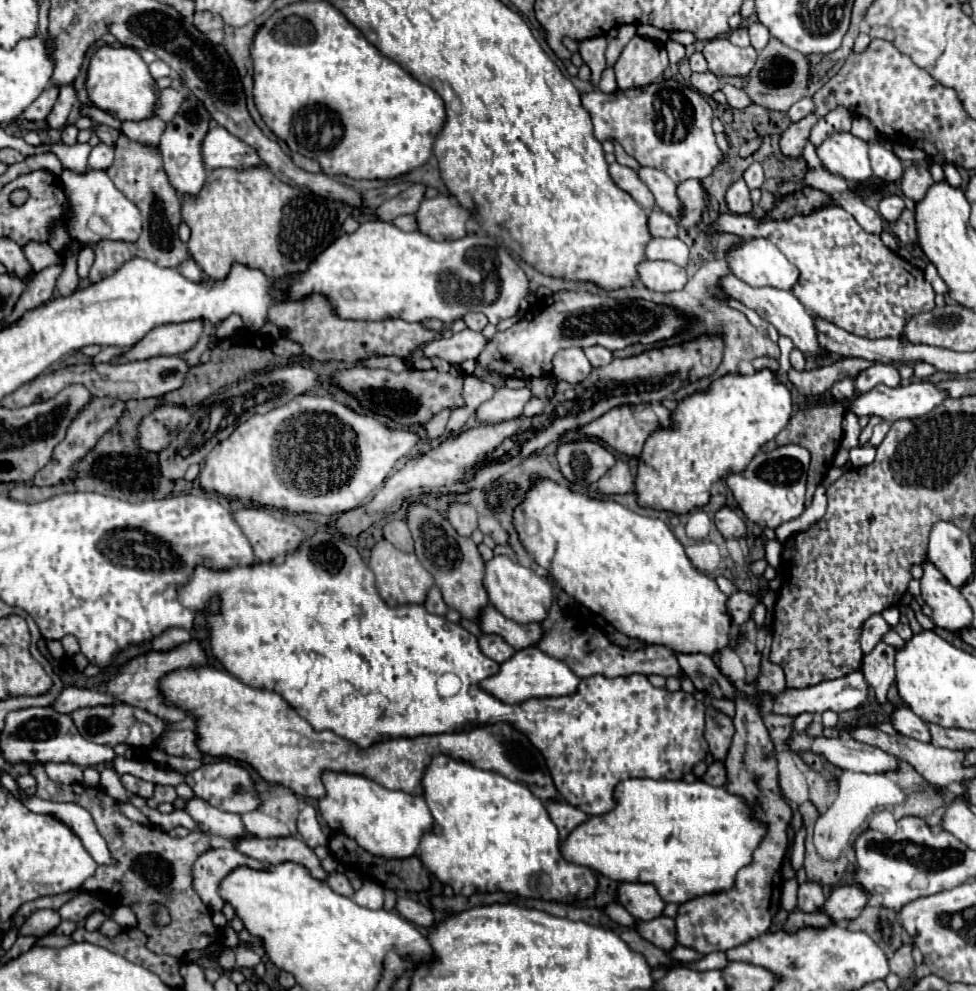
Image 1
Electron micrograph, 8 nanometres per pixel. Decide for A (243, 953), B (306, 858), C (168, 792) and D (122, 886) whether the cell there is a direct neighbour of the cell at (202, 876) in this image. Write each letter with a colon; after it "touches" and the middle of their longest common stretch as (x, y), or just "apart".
A: apart
B: touches (247, 855)
C: apart
D: touches (192, 869)

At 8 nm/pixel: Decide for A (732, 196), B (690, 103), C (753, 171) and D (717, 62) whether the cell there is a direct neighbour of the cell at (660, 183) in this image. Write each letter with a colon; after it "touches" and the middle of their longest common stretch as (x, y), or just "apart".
A: apart
B: touches (663, 172)
C: apart
D: apart

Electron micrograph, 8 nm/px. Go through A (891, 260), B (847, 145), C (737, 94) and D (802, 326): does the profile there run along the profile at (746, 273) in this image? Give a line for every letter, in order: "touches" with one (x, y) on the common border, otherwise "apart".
A: touches (781, 252)
B: apart
C: apart
D: touches (758, 286)

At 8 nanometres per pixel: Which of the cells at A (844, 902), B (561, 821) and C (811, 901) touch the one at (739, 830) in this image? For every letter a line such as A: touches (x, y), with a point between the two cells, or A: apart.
A: apart
B: touches (574, 828)
C: apart

